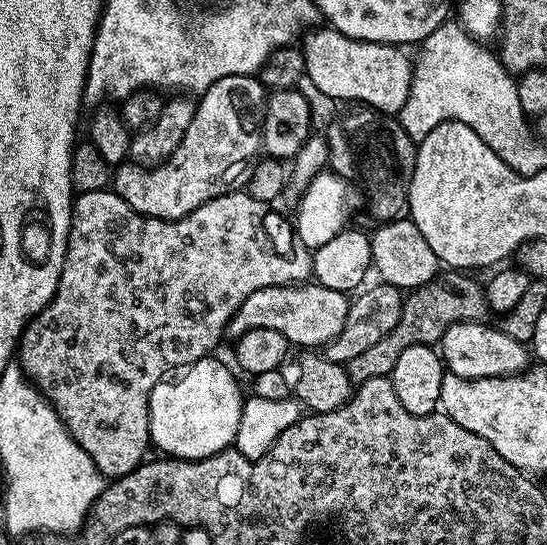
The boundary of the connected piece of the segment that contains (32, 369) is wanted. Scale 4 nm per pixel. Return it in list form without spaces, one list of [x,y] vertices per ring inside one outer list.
[[[113,189],[97,190],[96,192],[84,192],[73,199],[70,207],[70,235],[66,245],[66,259],[64,268],[60,272],[60,280],[52,300],[46,307],[29,319],[26,329],[22,331],[20,343],[16,348],[16,358],[27,378],[38,387],[42,395],[50,401],[54,411],[60,416],[60,420],[68,428],[68,432],[92,456],[92,464],[107,479],[122,478],[128,472],[132,472],[142,465],[147,457],[146,449],[151,449],[150,425],[148,424],[148,404],[150,393],[156,383],[167,377],[169,370],[181,371],[198,362],[204,357],[213,355],[214,345],[226,334],[226,326],[232,320],[236,308],[252,296],[252,292],[260,292],[260,288],[269,286],[292,286],[302,284],[311,277],[312,258],[305,249],[298,248],[294,258],[285,258],[282,254],[273,254],[266,245],[270,238],[266,235],[266,210],[267,203],[260,200],[252,200],[252,196],[245,189],[231,190],[229,194],[221,194],[208,204],[200,204],[188,216],[167,220],[164,218],[145,218],[133,208]]]

